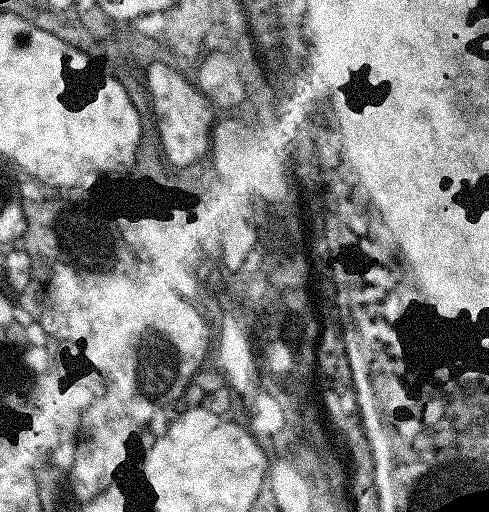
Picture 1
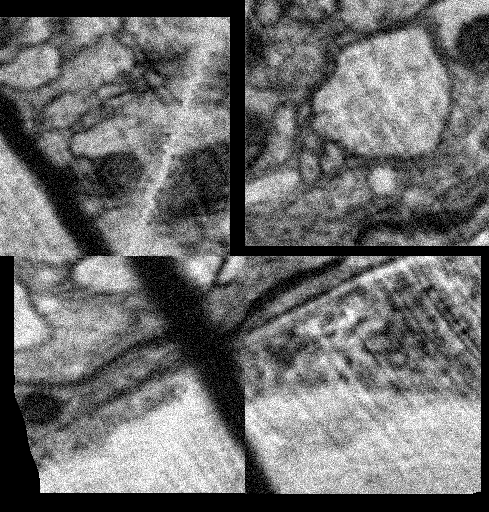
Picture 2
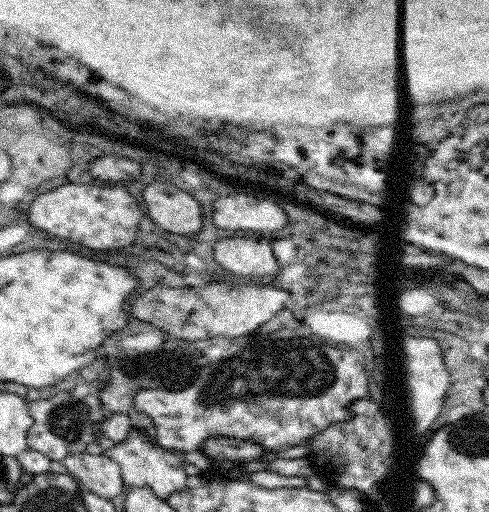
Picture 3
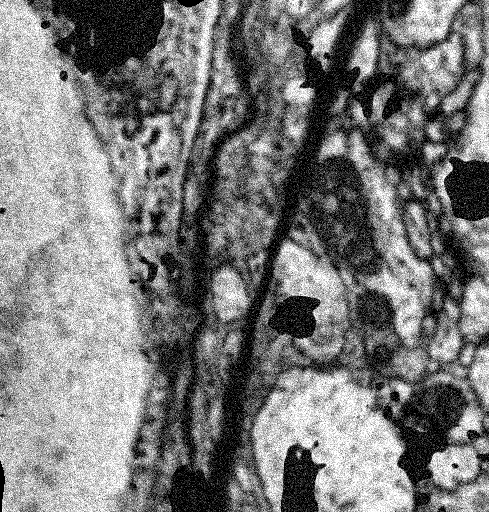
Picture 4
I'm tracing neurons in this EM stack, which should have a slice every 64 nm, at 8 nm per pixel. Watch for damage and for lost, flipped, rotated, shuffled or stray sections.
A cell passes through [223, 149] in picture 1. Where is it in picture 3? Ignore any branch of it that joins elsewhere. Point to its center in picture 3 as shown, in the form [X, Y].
[175, 212]

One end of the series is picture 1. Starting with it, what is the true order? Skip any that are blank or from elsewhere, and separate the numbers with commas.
1, 4, 2, 3

